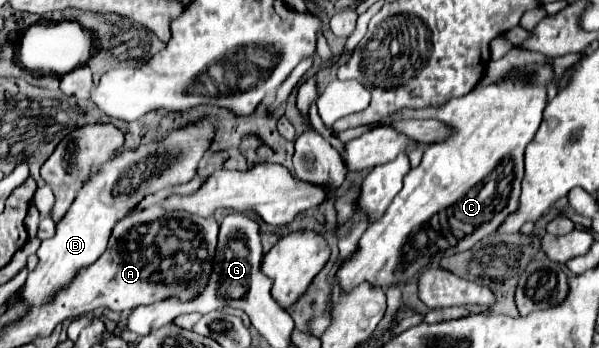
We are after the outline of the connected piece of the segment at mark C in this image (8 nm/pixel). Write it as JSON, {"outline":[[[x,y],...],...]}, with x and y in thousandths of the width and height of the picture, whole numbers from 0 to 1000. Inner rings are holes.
{"outline":[[[870,198],[860,204],[833,244],[793,250],[786,267],[750,284],[733,307],[673,310],[634,348],[634,356],[644,356],[679,342],[736,342],[760,365],[760,388],[710,428],[706,463],[699,468],[699,480],[686,486],[676,503],[673,543],[659,560],[639,629],[616,647],[613,664],[603,675],[596,721],[579,750],[573,750],[559,784],[569,842],[589,836],[603,813],[616,813],[619,825],[636,825],[639,813],[669,819],[679,802],[676,784],[699,784],[720,756],[720,744],[736,750],[740,739],[780,721],[800,687],[820,675],[833,652],[833,641],[840,641],[843,618],[860,606],[866,583],[870,514],[876,497],[876,428],[900,371],[903,330],[913,302],[910,250],[886,244],[866,227],[870,210]]]}

